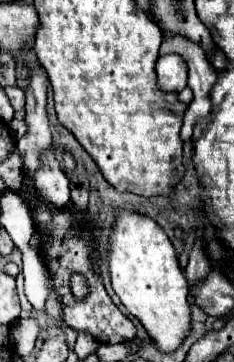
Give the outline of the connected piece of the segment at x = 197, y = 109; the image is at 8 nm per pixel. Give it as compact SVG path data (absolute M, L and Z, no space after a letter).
M176 36L176 40L164 40L162 52L180 54L188 62L188 86L194 92L194 100L190 102L184 114L184 126L180 136L182 140L190 140L192 124L196 122L196 116L204 116L204 112L208 112L208 92L210 86L214 84L216 70L206 60L204 52L196 48L196 44L188 44L188 40L180 40L180 36Z

